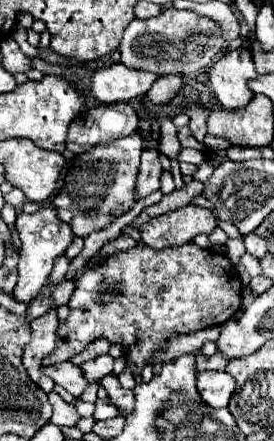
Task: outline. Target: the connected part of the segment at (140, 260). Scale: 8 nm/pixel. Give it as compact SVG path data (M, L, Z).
M185 243L185 245L179 245L179 247L167 247L167 249L161 249L161 251L155 251L155 249L149 249L147 245L139 245L135 249L129 249L129 251L117 251L113 257L107 257L105 263L97 269L85 269L85 271L79 271L77 273L77 287L73 291L73 297L69 301L69 317L65 321L65 325L59 325L59 331L57 331L57 347L51 355L45 357L45 365L53 365L53 363L63 363L63 361L69 361L73 355L77 355L79 351L83 351L89 341L97 339L97 337L105 337L109 339L111 343L123 343L125 347L125 357L127 357L127 363L133 365L133 375L139 375L141 369L145 367L147 359L153 355L155 349L165 349L165 335L171 335L171 333L195 333L195 331L201 331L201 329L207 329L207 327L215 327L215 325L221 325L225 323L227 319L231 319L237 309L241 307L241 281L239 281L239 273L237 269L233 267L233 263L223 257L221 253L215 253L213 249L201 249L197 247L195 243Z

